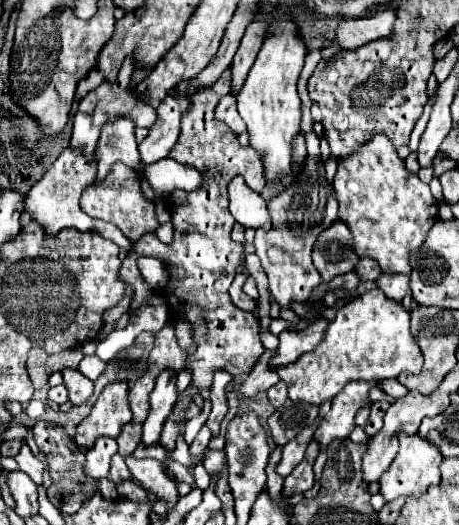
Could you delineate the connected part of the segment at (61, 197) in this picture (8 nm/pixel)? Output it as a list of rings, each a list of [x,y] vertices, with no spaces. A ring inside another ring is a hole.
[[[64,149],[62,155],[54,161],[54,165],[46,171],[46,175],[26,193],[26,197],[22,201],[24,213],[28,213],[32,221],[36,221],[36,223],[40,223],[44,227],[46,237],[52,237],[52,235],[60,233],[66,227],[74,227],[78,231],[98,231],[102,237],[114,241],[124,251],[130,251],[132,241],[124,239],[122,231],[114,223],[98,221],[98,219],[86,215],[78,205],[80,195],[92,183],[94,177],[96,177],[96,171],[92,171],[92,161],[86,161],[84,155],[80,155],[80,151]]]

